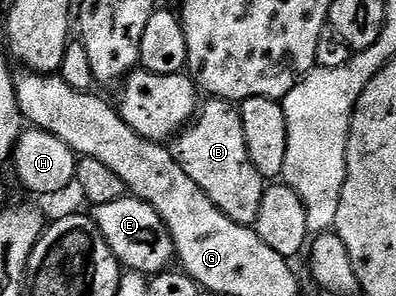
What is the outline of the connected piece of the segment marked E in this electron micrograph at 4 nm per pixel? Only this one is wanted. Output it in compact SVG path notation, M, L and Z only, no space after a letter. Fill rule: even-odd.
M126 196L111 200L111 204L96 207L91 217L97 223L103 240L107 240L111 252L125 270L138 270L140 274L156 276L170 269L175 258L173 243L169 240L169 232L162 224L161 217L154 212L151 204Z

